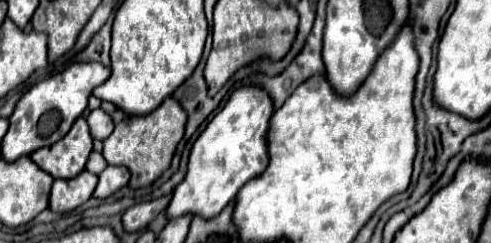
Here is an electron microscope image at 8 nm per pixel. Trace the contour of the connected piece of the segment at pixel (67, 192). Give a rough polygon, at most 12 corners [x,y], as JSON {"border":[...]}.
{"border":[[86,170],[54,180],[50,210],[62,214],[92,196],[98,176]]}

